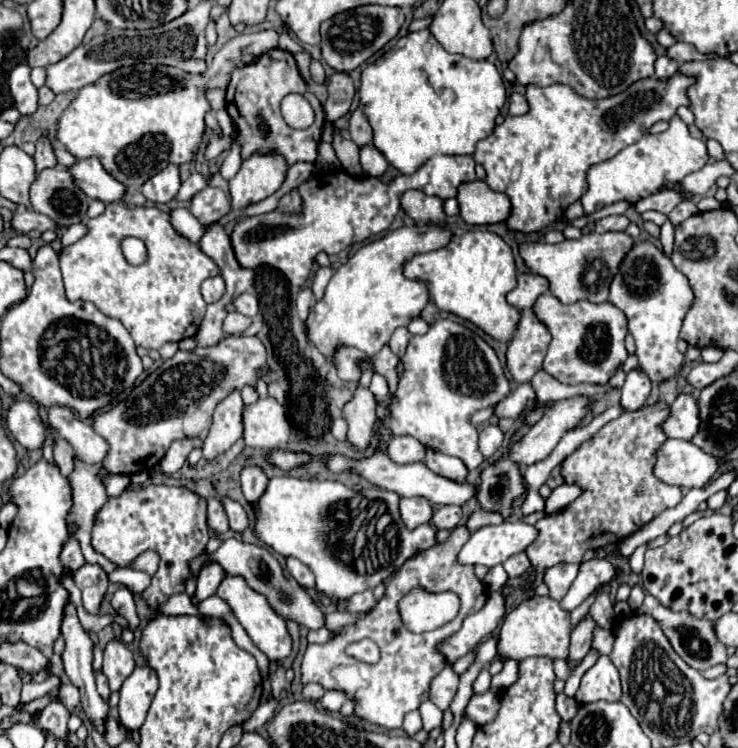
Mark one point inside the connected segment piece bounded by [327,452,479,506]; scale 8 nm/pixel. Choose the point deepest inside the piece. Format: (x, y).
(416, 479)

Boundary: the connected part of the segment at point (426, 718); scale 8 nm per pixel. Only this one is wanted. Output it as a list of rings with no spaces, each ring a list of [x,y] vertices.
[[[425,700],[425,702],[419,706],[419,712],[421,712],[421,718],[423,718],[423,730],[425,730],[425,732],[441,726],[443,712],[441,712],[431,700]]]

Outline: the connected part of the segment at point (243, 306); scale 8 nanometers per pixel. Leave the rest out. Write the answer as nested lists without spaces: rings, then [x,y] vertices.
[[[241,294],[241,296],[237,296],[233,300],[233,306],[243,316],[255,316],[259,312],[259,302],[257,302],[255,294]]]

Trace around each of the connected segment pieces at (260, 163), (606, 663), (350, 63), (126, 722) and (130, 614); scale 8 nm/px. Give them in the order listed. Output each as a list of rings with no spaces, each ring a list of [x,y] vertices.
[[[251,156],[229,180],[231,208],[243,210],[275,194],[285,180],[287,164],[281,156]]]
[[[599,656],[597,662],[583,674],[575,700],[579,704],[589,704],[595,700],[617,702],[619,698],[621,698],[619,672],[607,656]]]
[[[359,6],[339,12],[321,24],[321,54],[323,60],[337,72],[351,72],[381,50],[391,38],[397,36],[405,14],[401,8],[391,6]]]
[[[141,666],[123,682],[119,700],[119,722],[129,732],[139,730],[157,692],[157,676],[151,668]]]
[[[119,588],[113,594],[111,606],[115,608],[117,614],[127,618],[129,628],[137,628],[139,626],[139,618],[137,618],[137,612],[135,612],[135,594],[129,588]]]

